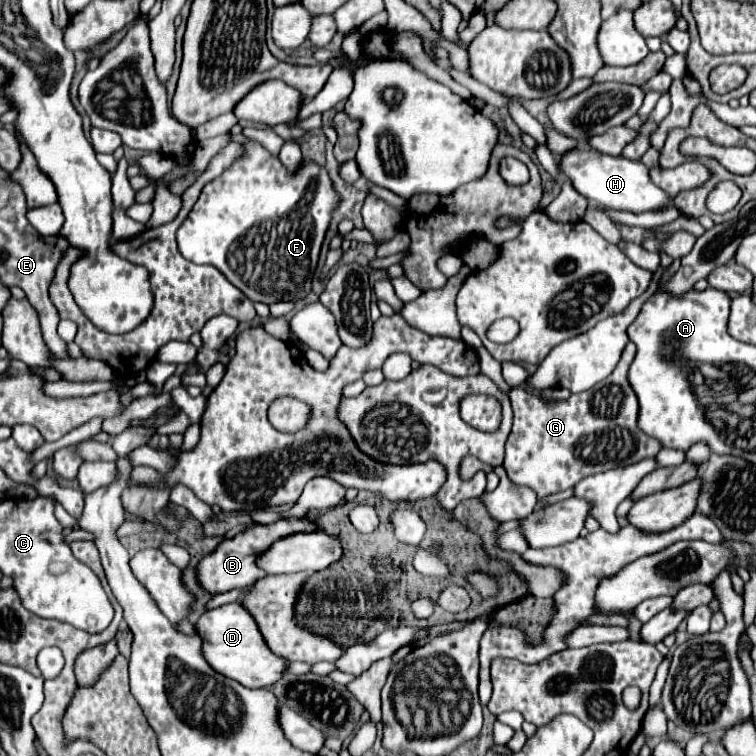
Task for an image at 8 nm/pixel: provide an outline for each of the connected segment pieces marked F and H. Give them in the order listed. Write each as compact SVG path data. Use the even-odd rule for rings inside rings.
M257 141L243 143L243 155L235 159L219 177L209 181L199 195L193 211L177 231L179 251L197 265L213 265L251 301L265 305L277 301L301 301L311 291L321 243L331 223L331 213L341 201L325 167L303 159L303 167L289 173L283 163L263 149Z
M575 147L565 155L561 155L561 161L557 163L557 167L567 179L571 179L573 189L577 193L581 193L587 201L597 203L605 209L643 213L643 211L661 209L663 205L671 203L667 193L651 183L649 169L641 161L627 161L625 157L611 157L595 149L581 151L579 147Z

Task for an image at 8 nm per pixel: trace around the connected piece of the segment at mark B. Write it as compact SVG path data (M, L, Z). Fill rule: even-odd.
M289 517L289 519L279 519L275 523L269 523L269 525L253 525L241 533L237 533L233 539L227 539L227 541L221 541L219 547L205 555L201 561L199 561L199 581L201 585L217 595L217 593L225 593L225 591L231 591L231 589L249 589L253 587L259 579L263 579L267 573L263 569L257 567L255 559L275 541L287 537L287 535L293 535L293 533L311 533L315 531L317 525L313 519L295 519L295 517Z

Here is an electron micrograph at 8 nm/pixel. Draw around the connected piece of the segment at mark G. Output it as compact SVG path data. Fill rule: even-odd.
M629 343L619 365L607 379L583 393L571 395L565 401L547 401L543 395L531 393L525 387L509 391L515 417L505 445L503 467L515 485L531 487L539 499L543 499L547 495L573 489L575 483L593 473L633 465L641 459L655 457L661 451L663 445L657 439L643 435L637 425L639 401L627 381L633 357L635 345Z

